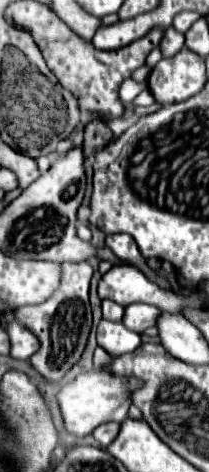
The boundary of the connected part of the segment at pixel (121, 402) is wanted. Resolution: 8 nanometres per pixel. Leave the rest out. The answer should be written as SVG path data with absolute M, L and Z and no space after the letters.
M89 371L79 375L75 381L67 383L57 395L65 419L65 429L75 437L85 437L93 433L93 429L101 423L125 421L131 407L129 393L133 393L133 389L141 389L141 381L133 381L133 377L117 377L109 371Z

